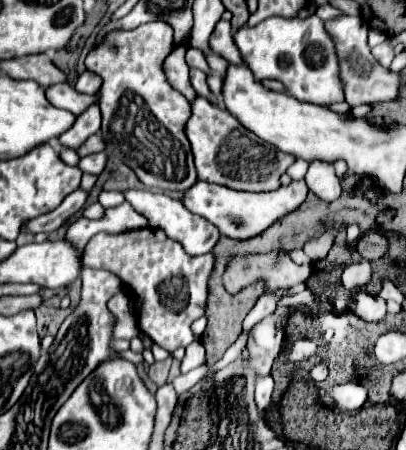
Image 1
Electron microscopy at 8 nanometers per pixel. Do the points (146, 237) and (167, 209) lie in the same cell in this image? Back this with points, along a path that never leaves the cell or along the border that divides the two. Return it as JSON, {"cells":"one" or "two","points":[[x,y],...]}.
{"cells":"two","points":[[148,227],[161,229],[169,238],[180,242],[189,256],[211,253]]}

